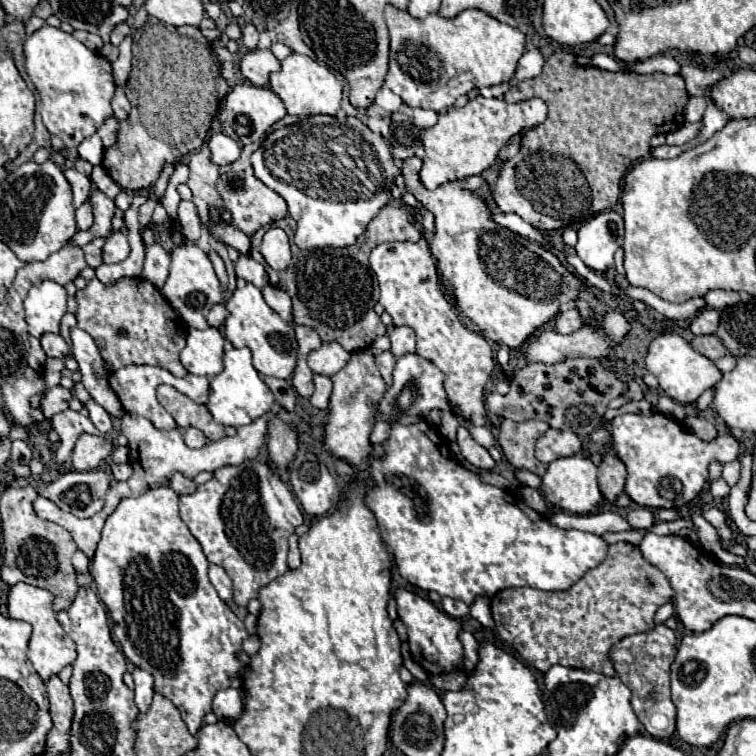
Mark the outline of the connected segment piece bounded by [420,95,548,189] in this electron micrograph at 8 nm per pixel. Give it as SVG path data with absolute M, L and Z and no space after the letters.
M474 97L464 107L452 109L448 113L440 113L438 123L430 129L426 129L422 143L426 149L424 165L420 171L420 179L426 189L436 189L438 185L444 185L446 181L458 181L466 179L470 175L478 175L486 169L490 169L496 163L496 153L502 149L502 145L536 125L540 125L546 119L546 103L542 99L530 99L522 103L506 103L502 99L494 97Z

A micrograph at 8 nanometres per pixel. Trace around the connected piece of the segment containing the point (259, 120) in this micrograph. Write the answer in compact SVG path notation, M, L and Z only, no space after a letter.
M238 83L232 87L232 91L224 99L224 121L220 125L220 131L226 133L228 137L240 139L244 145L262 141L266 137L266 131L280 121L286 115L284 103L272 89L264 87L254 87L248 83Z

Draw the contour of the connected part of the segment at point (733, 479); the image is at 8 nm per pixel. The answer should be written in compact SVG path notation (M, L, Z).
M736 459L736 461L724 463L724 471L722 471L722 477L724 477L724 481L726 481L730 487L734 487L734 485L738 483L738 479L740 479L740 461Z

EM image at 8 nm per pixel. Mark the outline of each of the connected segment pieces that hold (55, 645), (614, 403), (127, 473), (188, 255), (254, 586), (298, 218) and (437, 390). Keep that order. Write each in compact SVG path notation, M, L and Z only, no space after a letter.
M18 583L10 587L8 593L8 615L12 619L22 619L32 625L32 637L30 637L30 651L28 659L34 665L36 673L46 681L50 675L56 675L62 671L62 667L70 665L76 659L76 645L74 641L64 633L60 623L56 621L56 613L52 611L52 593L48 589L32 587L26 583Z
M631 379L628 383L628 390L625 394L620 395L612 400L608 408L618 409L629 401L639 401L644 399L644 393L635 379Z
M130 463L112 464L111 470L114 478L117 481L125 481L130 478L133 473L132 466L130 465Z
M184 243L180 247L174 247L170 275L162 287L162 295L168 299L168 303L184 319L184 323L188 327L194 327L194 329L208 327L206 315L216 303L222 301L222 291L220 291L220 283L218 283L218 277L214 273L214 267L212 267L208 255L204 251L200 251L194 243Z
M256 459L244 461L242 465L224 465L222 469L216 469L210 481L198 485L192 495L180 497L180 517L202 545L206 559L228 573L234 583L234 603L240 607L246 607L250 599L258 597L262 585L268 585L288 571L288 537L298 525L302 525L302 511L286 483L280 481L280 477L266 463Z
M312 115L294 125L272 131L252 153L250 161L254 175L286 201L290 217L298 223L294 241L300 249L340 249L354 245L378 211L390 203L390 191L394 187L396 175L400 173L394 165L390 145L382 135L372 133L356 117L350 123L332 115Z
M406 353L406 357L398 357L394 367L394 385L386 391L380 401L380 413L394 421L404 415L428 415L432 409L450 411L450 401L444 391L444 373L424 357L416 353Z

